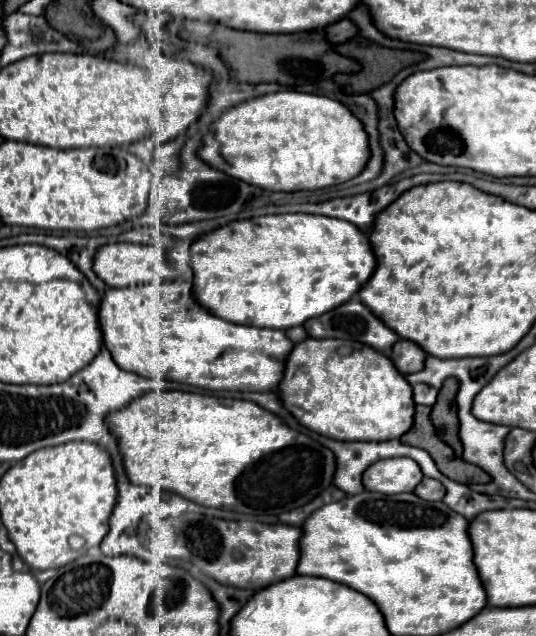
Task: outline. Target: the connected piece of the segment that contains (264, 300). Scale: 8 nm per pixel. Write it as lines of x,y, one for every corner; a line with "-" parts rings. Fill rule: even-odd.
303,213
237,220
199,236
195,244
191,244
195,300
223,320
273,330
303,326
307,320
331,312
331,308
339,308
339,304
351,300
367,284
375,266
377,260
371,242
359,228
355,228
355,224

